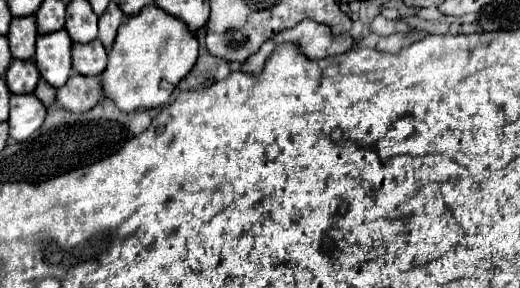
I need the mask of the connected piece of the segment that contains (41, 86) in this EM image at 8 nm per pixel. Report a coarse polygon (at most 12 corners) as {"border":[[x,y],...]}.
{"border":[[40,80],[34,94],[48,108],[54,102],[54,90]]}

